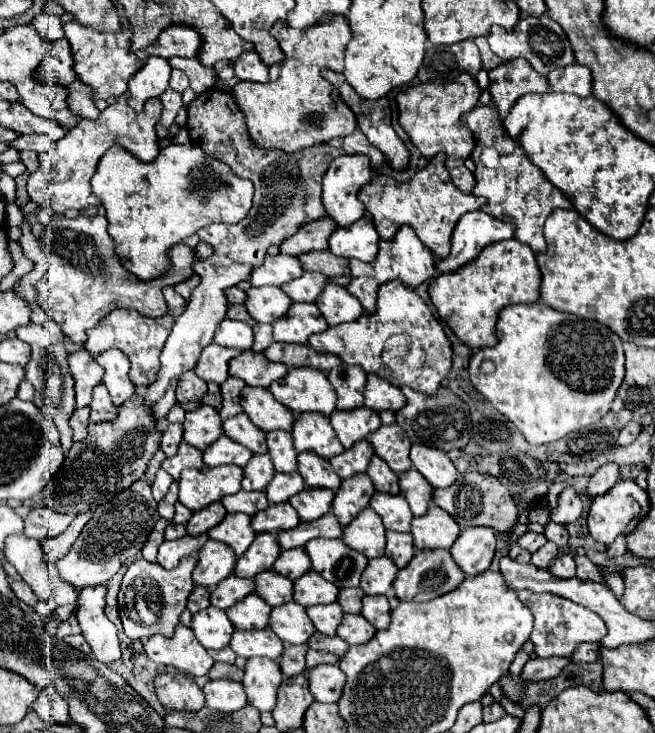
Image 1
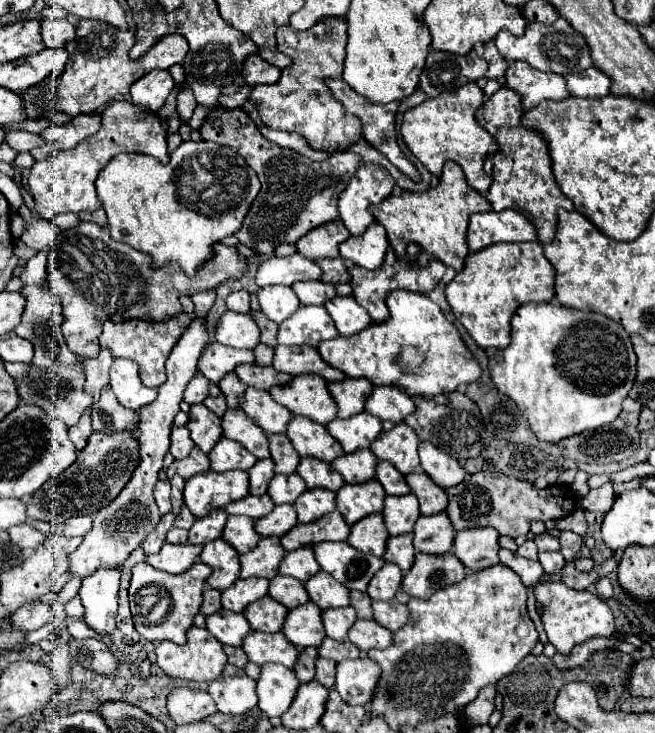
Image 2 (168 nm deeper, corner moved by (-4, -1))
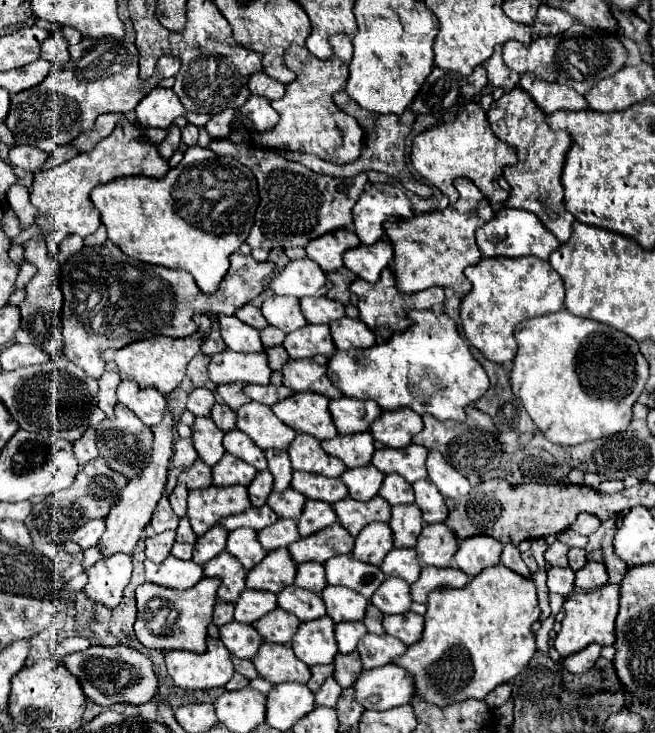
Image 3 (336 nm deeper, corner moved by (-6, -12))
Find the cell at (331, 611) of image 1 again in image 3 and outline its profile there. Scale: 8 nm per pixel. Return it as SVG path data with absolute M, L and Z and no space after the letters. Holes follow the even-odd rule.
M340 622L336 626L336 642L340 652L342 654L354 652L364 634L366 634L366 626L362 622Z

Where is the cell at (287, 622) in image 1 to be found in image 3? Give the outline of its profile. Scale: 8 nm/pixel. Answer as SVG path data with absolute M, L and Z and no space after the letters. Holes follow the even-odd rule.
M330 616L302 622L292 638L292 650L308 666L332 664L334 656L338 654L338 646Z

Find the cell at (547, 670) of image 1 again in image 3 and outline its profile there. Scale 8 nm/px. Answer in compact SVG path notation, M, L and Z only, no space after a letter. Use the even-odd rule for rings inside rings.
M590 644L584 650L566 656L562 662L564 662L566 670L570 670L572 674L582 674L582 672L588 672L598 658L600 658L600 646Z

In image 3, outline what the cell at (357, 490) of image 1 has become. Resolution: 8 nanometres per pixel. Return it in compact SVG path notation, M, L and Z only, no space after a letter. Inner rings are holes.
M380 496L372 498L370 502L358 502L352 498L344 498L334 504L338 522L350 532L350 536L358 536L358 532L370 522L388 522L392 506L386 504Z

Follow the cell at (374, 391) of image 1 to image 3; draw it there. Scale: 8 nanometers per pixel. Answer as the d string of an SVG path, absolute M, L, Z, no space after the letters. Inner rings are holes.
M400 408L394 412L382 412L370 432L374 440L380 440L388 448L406 448L420 430L422 416L410 408Z

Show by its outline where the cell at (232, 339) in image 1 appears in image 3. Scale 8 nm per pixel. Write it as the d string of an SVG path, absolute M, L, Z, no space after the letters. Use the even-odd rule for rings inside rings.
M220 316L218 322L220 322L222 338L230 350L236 350L236 352L262 352L264 350L260 342L260 332L244 324L236 316Z

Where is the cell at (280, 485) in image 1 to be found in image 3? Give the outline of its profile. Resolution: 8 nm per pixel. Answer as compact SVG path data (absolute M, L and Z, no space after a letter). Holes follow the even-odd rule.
M288 488L284 492L272 492L268 496L268 506L276 512L278 518L292 518L292 520L298 520L302 508L304 508L304 502L306 498L296 492L294 488Z

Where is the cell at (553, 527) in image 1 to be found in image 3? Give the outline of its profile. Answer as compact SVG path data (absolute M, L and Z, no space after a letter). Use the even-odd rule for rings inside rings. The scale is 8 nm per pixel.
M570 548L570 554L568 554L568 560L570 560L570 568L576 572L580 570L584 564L586 564L586 550L584 548Z

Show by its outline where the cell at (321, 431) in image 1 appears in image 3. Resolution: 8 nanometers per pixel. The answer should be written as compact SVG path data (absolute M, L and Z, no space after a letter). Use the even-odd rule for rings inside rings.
M296 434L294 442L288 448L288 456L294 470L302 470L310 474L338 478L346 470L346 466L338 458L326 454L320 442L310 434Z

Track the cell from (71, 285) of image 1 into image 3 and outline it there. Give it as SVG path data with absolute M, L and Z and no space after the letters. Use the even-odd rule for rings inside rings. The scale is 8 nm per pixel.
M110 242L100 248L84 246L82 252L66 260L60 270L60 288L64 292L64 356L80 366L88 376L98 380L104 372L104 360L100 354L108 348L118 350L154 336L186 338L198 330L192 320L194 314L234 314L264 290L264 280L274 276L276 264L256 262L252 256L244 254L234 254L230 260L232 264L220 284L220 290L214 294L204 294L194 284L194 278L184 270L168 270L164 266L148 266L144 262L130 260ZM184 278L190 282L184 282ZM188 284L192 288L188 288Z

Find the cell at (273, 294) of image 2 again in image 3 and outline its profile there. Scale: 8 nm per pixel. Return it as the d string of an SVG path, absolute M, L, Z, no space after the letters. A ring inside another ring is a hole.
M270 296L262 304L262 314L272 326L284 330L286 334L308 324L302 316L300 300L290 296Z

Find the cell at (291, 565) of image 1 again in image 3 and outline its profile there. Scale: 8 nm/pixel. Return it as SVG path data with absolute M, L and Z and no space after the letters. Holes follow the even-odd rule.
M300 564L294 584L298 588L320 594L328 586L326 576L324 576L324 566L322 564Z

